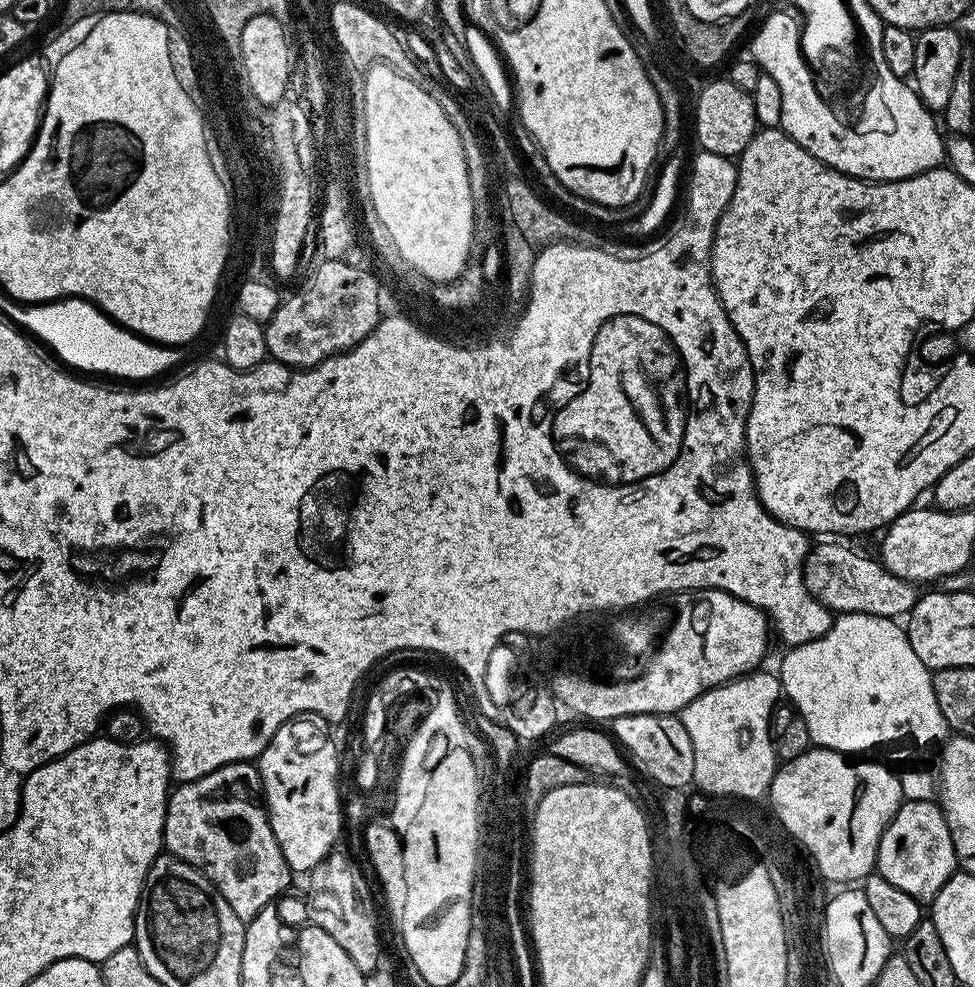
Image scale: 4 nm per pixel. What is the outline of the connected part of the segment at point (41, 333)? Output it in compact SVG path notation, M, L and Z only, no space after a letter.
M65 298L55 302L40 302L29 308L32 309L25 314L23 327L37 341L45 340L65 360L63 363L69 369L81 373L105 372L108 376L125 376L128 380L148 382L151 376L174 367L180 360L179 347L157 344L129 332L127 328L121 328L87 300Z

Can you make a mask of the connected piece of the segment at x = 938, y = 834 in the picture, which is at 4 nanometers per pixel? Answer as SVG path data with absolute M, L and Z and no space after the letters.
M905 800L884 831L880 853L876 856L878 875L916 900L931 902L957 868L956 847L943 807L932 800Z

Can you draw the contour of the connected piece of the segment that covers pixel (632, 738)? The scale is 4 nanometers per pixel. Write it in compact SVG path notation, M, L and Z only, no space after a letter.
M626 714L622 718L614 718L610 722L610 732L626 749L633 761L637 760L664 790L684 790L687 784L694 781L694 746L690 746L690 734L686 734L686 726L679 715L673 714Z

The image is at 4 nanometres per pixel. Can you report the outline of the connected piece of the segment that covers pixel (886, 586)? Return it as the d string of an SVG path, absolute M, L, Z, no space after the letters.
M820 542L820 545L809 551L807 560L804 561L804 585L809 594L820 604L828 607L829 612L841 614L857 612L858 614L874 614L889 618L904 618L912 611L918 599L917 585L908 580L898 578L886 570L879 559L863 556L852 548L847 548L844 542Z

